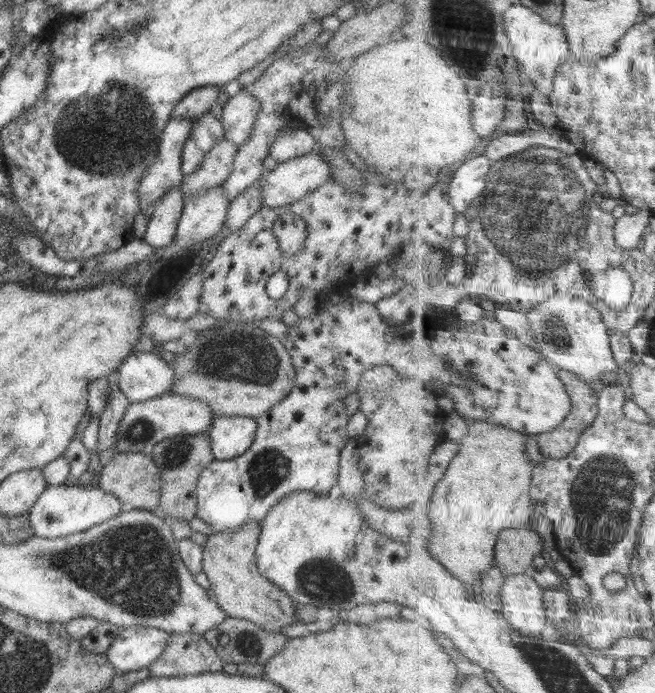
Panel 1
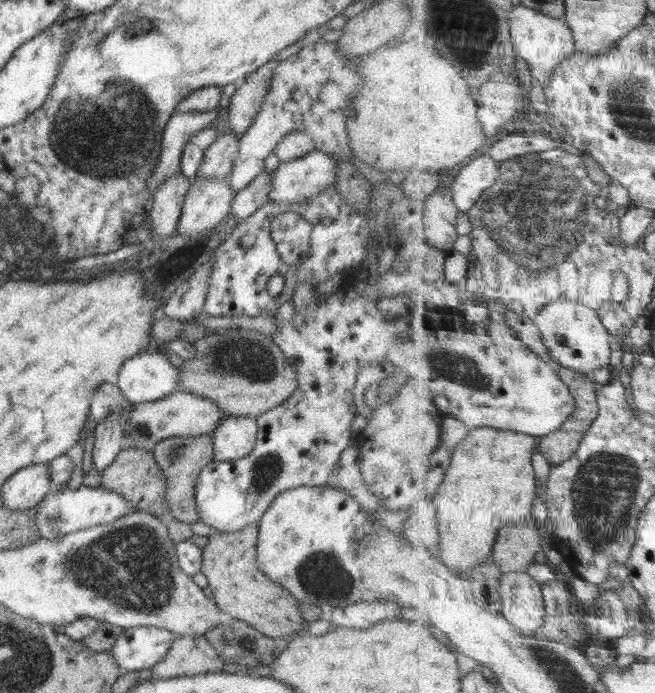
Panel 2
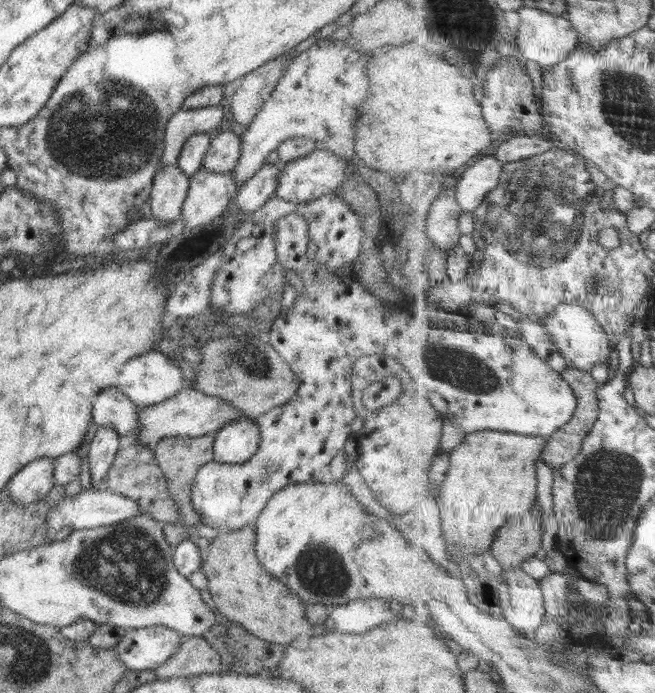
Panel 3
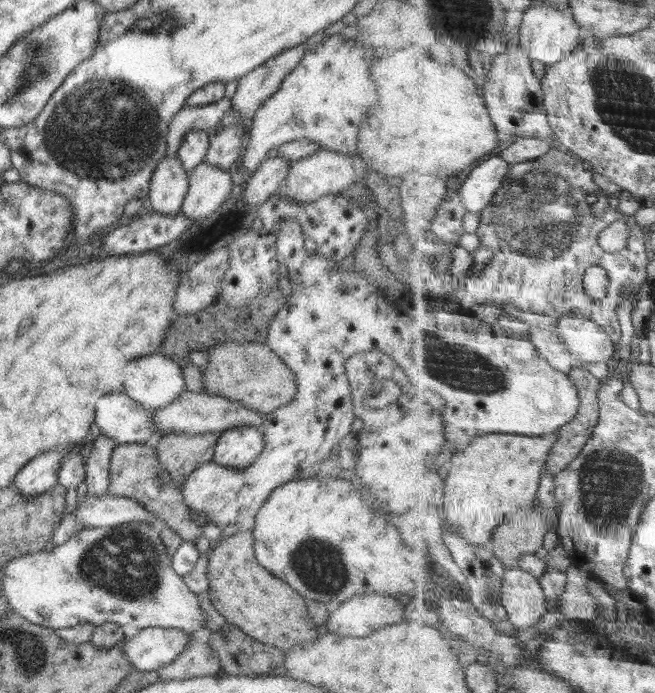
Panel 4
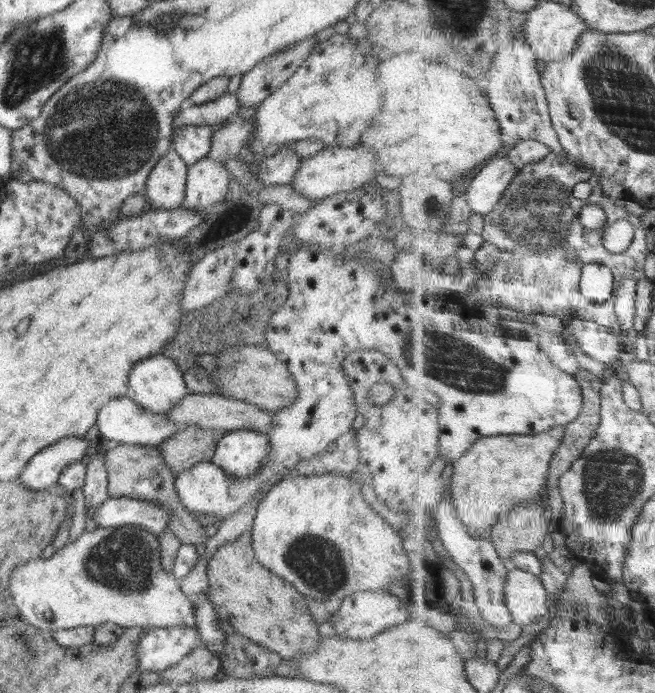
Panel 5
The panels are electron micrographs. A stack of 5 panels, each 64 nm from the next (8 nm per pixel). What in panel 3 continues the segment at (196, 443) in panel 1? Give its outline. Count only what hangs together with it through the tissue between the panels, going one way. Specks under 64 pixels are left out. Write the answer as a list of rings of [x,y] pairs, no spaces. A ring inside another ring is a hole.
[[[210,433],[195,438],[174,436],[163,439],[153,449],[155,452],[155,462],[167,479],[168,492],[170,492],[170,496],[172,496],[172,500],[174,500],[178,508],[180,520],[185,525],[195,527],[202,524],[202,516],[200,516],[199,512],[196,512],[194,505],[192,505],[190,492],[192,492],[192,481],[194,481],[198,470],[204,464],[213,460],[214,438],[214,434]]]

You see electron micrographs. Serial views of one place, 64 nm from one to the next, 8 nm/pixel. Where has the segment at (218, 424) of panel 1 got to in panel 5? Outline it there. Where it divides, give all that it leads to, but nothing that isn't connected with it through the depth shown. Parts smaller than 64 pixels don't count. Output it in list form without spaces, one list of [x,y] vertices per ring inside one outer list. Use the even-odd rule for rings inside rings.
[[[251,429],[228,431],[223,434],[222,439],[219,441],[211,463],[222,468],[229,476],[241,480],[241,478],[248,478],[255,474],[258,468],[263,466],[268,451],[270,451],[270,446],[267,434],[252,431]]]

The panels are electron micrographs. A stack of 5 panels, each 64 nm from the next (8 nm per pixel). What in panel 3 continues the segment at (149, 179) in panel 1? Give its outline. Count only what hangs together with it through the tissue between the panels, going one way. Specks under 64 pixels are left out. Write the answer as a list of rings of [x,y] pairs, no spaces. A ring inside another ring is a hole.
[[[223,106],[180,109],[168,119],[161,166],[177,166],[182,146],[192,134],[218,130],[224,121]]]

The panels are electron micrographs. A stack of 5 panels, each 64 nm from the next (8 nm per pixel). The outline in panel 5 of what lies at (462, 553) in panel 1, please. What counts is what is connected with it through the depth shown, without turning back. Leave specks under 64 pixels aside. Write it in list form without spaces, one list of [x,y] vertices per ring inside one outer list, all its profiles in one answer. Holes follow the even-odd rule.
[[[567,425],[559,426],[549,432],[532,435],[486,436],[478,440],[466,455],[452,463],[455,472],[449,483],[452,486],[452,494],[454,494],[454,505],[462,522],[470,528],[473,538],[485,538],[484,536],[490,533],[504,514],[514,511],[520,504],[542,497],[544,487],[547,487],[550,480],[551,463],[566,435]]]

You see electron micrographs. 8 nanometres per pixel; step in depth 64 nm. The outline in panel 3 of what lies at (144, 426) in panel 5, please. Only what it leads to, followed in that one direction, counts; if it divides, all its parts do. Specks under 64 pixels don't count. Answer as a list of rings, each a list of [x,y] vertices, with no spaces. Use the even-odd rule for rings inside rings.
[[[120,387],[104,388],[96,395],[93,403],[93,428],[116,430],[120,437],[135,438],[139,410],[140,408],[128,399]]]

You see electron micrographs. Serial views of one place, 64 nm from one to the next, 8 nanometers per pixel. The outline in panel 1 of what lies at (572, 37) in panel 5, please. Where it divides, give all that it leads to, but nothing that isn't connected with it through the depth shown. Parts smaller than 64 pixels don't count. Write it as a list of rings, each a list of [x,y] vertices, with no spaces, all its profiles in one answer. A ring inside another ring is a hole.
[[[514,4],[505,13],[506,32],[512,43],[513,56],[520,65],[523,76],[530,76],[540,92],[554,92],[555,80],[563,65],[572,58],[572,44],[562,24],[554,24],[528,5]]]

